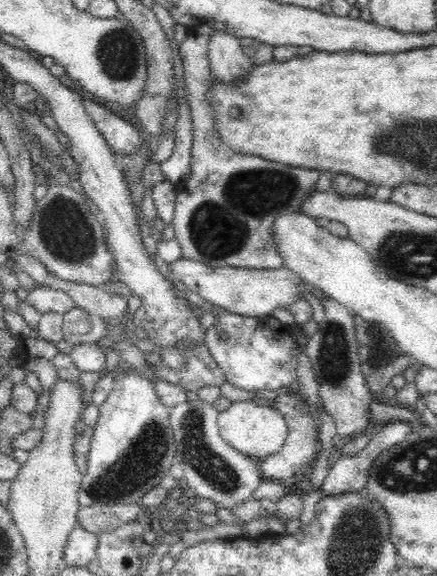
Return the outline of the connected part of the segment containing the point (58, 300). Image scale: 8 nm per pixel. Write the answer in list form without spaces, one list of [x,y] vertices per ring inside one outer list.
[[[36,282],[35,288],[28,292],[26,301],[41,314],[47,312],[65,314],[71,309],[78,308],[67,293],[41,285],[41,283]]]

